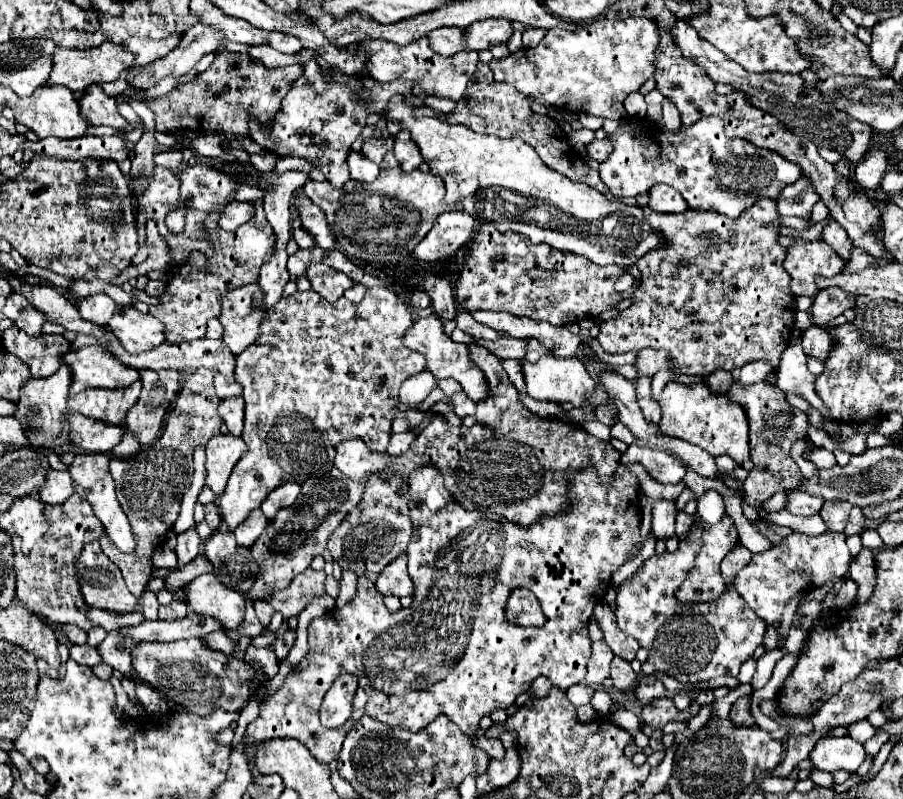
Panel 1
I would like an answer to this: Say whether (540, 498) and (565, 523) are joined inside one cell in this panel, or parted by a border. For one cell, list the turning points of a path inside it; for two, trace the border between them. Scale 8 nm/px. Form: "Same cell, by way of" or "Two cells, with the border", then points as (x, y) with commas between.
Two cells, with the border (507, 519), (513, 524), (529, 527), (545, 516), (567, 513), (570, 507), (570, 501), (568, 501), (567, 496), (567, 474), (569, 471)

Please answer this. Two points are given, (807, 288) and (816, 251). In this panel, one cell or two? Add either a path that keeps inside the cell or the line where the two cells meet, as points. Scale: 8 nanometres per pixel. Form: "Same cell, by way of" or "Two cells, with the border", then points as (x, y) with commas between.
Same cell, by way of (806, 259)

